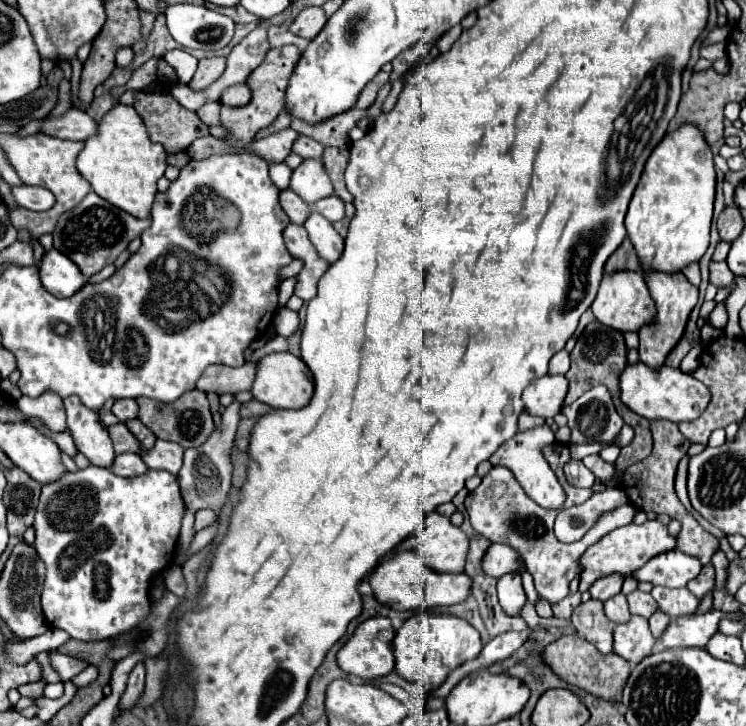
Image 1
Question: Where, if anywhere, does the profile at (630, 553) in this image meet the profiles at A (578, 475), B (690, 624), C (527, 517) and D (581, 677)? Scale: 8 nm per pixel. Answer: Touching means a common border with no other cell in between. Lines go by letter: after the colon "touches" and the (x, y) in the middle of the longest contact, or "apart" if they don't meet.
A: apart
B: apart
C: touches (596, 542)
D: apart

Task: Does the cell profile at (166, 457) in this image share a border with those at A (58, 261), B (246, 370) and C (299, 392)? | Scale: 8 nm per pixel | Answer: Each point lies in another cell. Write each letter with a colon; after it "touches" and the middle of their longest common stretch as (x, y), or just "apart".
A: apart
B: apart
C: apart

